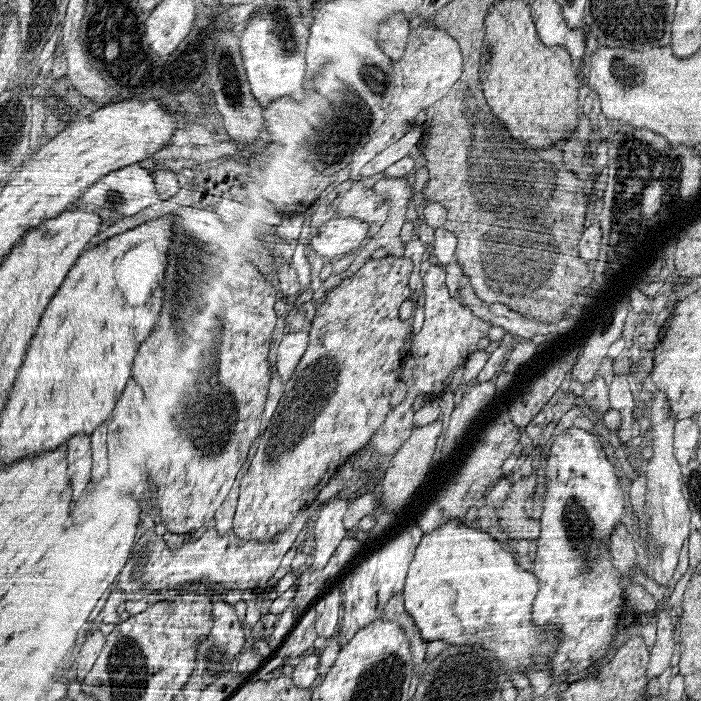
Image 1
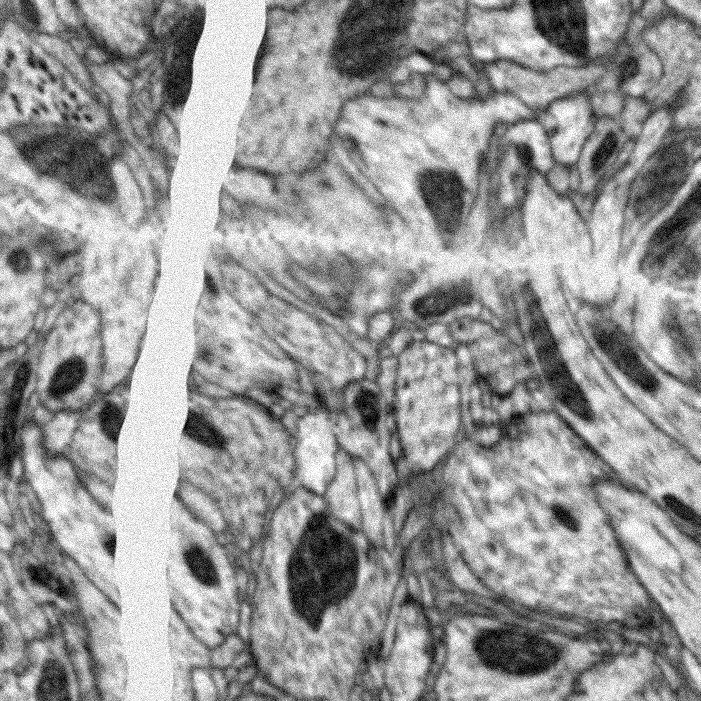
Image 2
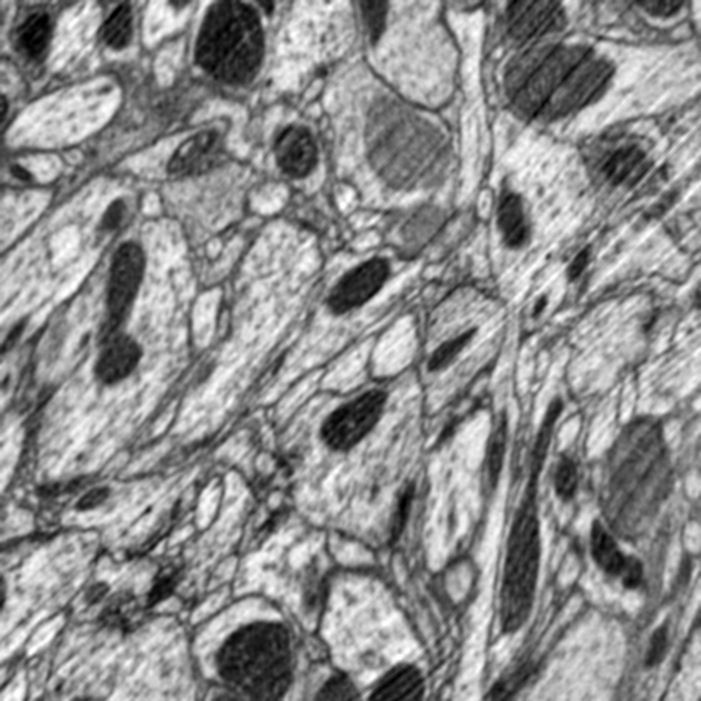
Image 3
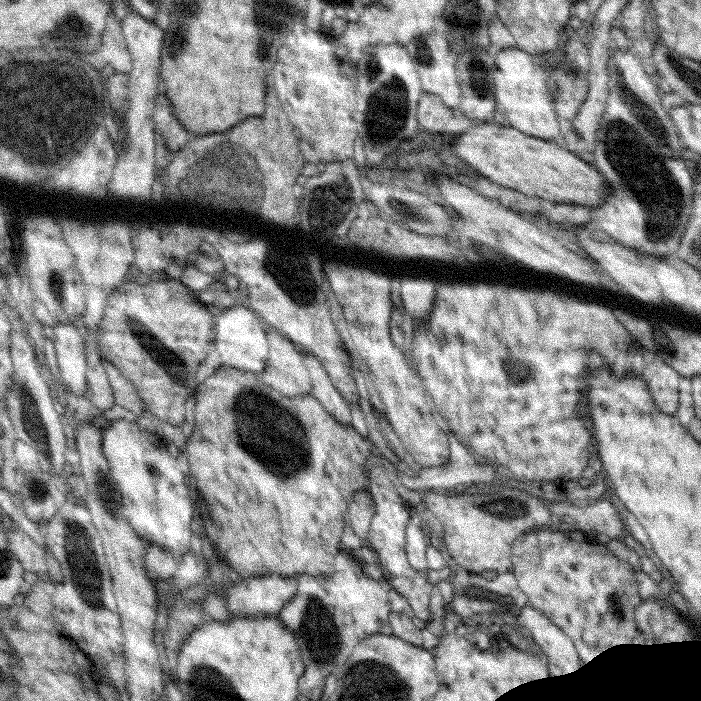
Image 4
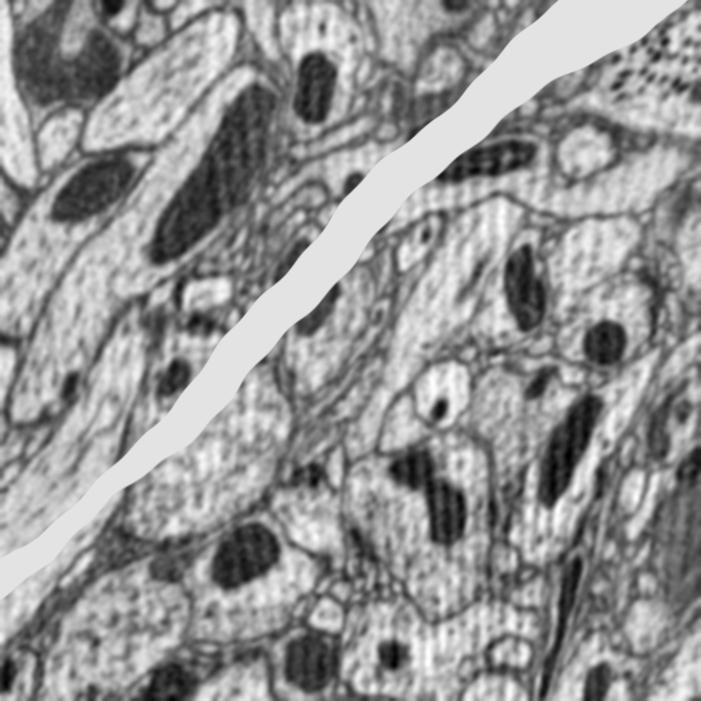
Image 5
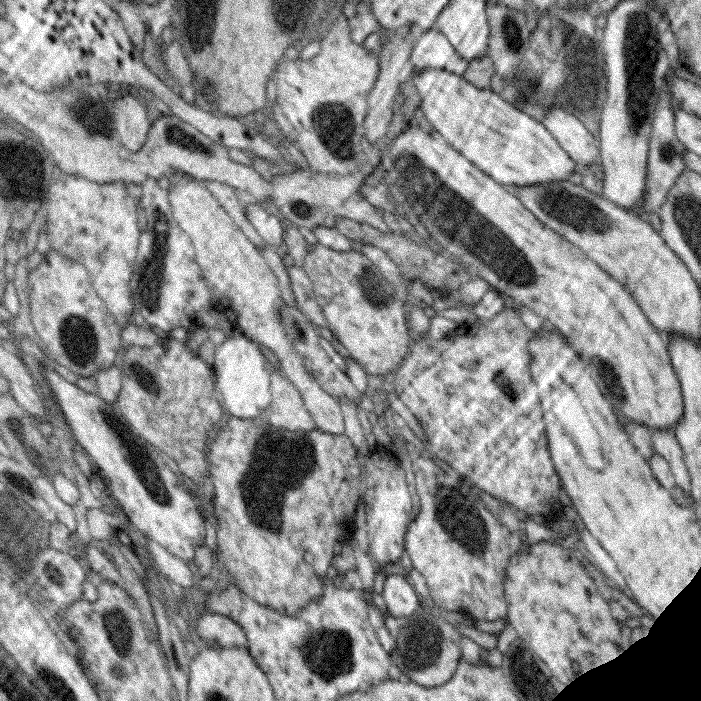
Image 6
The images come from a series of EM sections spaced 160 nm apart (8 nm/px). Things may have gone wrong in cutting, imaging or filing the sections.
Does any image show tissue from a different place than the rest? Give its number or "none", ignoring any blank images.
none

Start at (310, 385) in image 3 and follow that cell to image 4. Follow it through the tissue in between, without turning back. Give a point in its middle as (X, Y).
(324, 389)

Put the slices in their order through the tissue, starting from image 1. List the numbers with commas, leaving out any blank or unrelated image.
1, 3, 4, 2, 6, 5

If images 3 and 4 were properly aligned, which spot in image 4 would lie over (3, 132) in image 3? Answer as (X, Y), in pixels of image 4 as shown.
(621, 185)

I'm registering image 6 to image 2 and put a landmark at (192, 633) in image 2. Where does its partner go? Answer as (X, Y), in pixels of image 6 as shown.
(157, 549)

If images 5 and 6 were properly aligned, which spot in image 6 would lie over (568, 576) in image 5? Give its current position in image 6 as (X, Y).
(151, 559)

